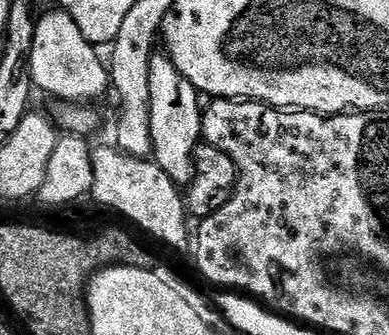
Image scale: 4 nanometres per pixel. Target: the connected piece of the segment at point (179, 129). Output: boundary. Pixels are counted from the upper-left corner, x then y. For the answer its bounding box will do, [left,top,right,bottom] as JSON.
[149,54,203,185]

